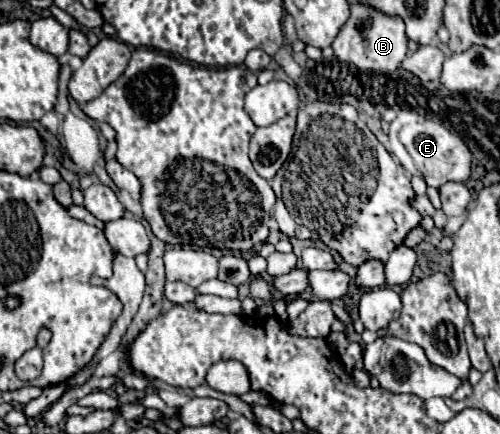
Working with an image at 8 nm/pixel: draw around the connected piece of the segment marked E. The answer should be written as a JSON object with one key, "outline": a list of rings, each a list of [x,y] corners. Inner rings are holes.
{"outline":[[[402,109],[390,123],[388,137],[391,152],[404,166],[405,172],[410,176],[422,176],[430,187],[439,188],[449,181],[465,182],[470,177],[472,153],[468,145],[440,121],[422,117],[412,109]]]}

